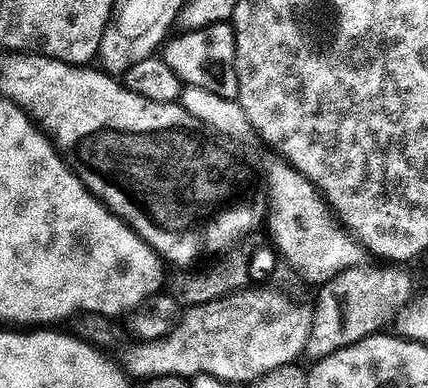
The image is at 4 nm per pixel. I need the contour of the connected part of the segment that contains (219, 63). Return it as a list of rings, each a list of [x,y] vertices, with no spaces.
[[[232,23],[216,24],[198,32],[186,32],[178,36],[178,40],[170,39],[164,45],[163,59],[182,85],[201,87],[221,98],[237,100],[239,94],[239,74],[236,72],[237,34]]]

